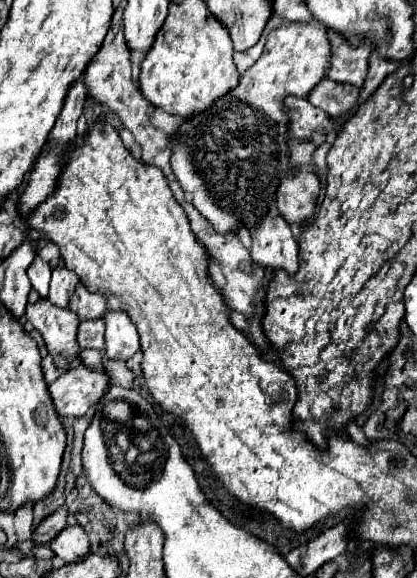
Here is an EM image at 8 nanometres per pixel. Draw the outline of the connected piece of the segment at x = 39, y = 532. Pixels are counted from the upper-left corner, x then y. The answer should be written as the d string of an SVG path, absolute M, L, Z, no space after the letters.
M60 507L58 511L54 511L52 515L48 515L34 531L32 531L32 543L48 543L50 539L54 539L66 525L68 517L68 511L64 507Z

